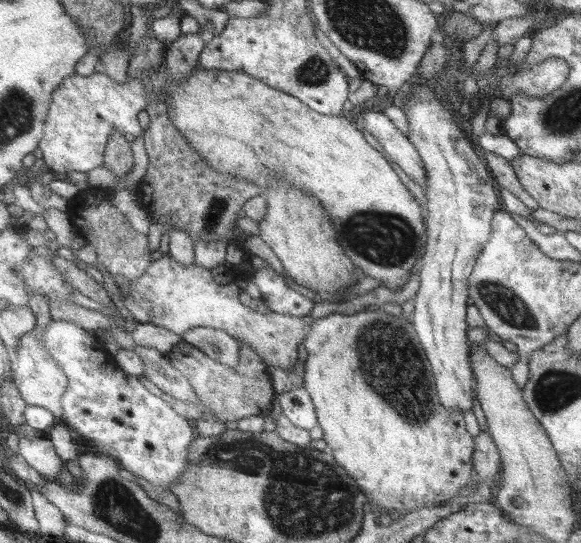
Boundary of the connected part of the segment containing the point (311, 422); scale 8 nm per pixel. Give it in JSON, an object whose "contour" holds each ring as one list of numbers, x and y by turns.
{"contour":[[304,387,283,392,278,396,278,404,292,424,307,431,318,426,312,399]]}

